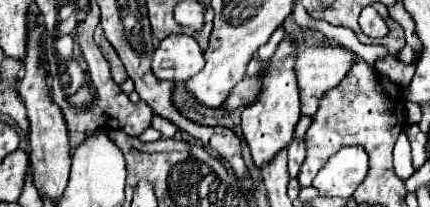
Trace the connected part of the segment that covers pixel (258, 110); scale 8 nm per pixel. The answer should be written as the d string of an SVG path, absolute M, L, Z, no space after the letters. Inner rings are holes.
M284 38L272 56L270 62L266 62L266 74L264 74L264 90L262 96L252 102L252 106L242 110L242 134L246 144L250 146L252 160L256 168L262 168L264 164L272 162L274 156L288 148L294 138L294 128L300 118L300 98L296 88L296 76L294 76L294 52L296 44L290 38Z

